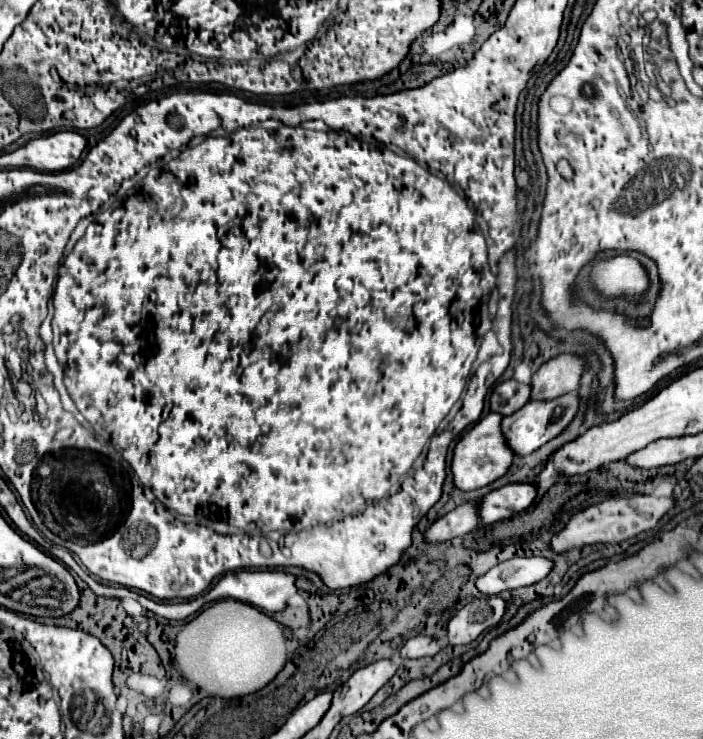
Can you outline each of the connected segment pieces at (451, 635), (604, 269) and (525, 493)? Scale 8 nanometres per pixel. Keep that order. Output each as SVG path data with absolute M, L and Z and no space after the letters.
M500 596L480 598L466 604L450 622L448 622L448 644L470 644L482 630L496 626L504 616L506 602Z
M628 254L596 260L590 276L596 290L604 296L628 294L632 300L636 300L648 288L648 276L644 268Z
M506 484L500 490L486 494L480 500L480 518L482 526L490 526L494 522L508 520L524 510L528 510L536 500L538 488L536 484Z

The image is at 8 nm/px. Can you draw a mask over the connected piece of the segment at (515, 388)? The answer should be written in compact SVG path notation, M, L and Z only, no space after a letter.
M506 380L494 390L490 398L490 410L502 416L508 416L520 410L520 406L528 402L530 402L530 386L516 382L516 380Z

